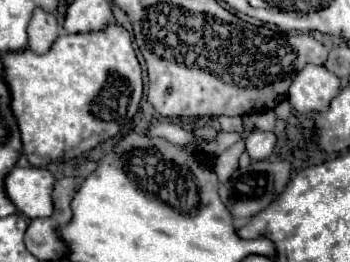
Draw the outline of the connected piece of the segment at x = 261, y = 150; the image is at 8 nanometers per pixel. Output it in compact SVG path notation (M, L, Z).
M251 132L247 136L247 154L251 156L251 160L267 160L273 152L277 138L273 132Z

